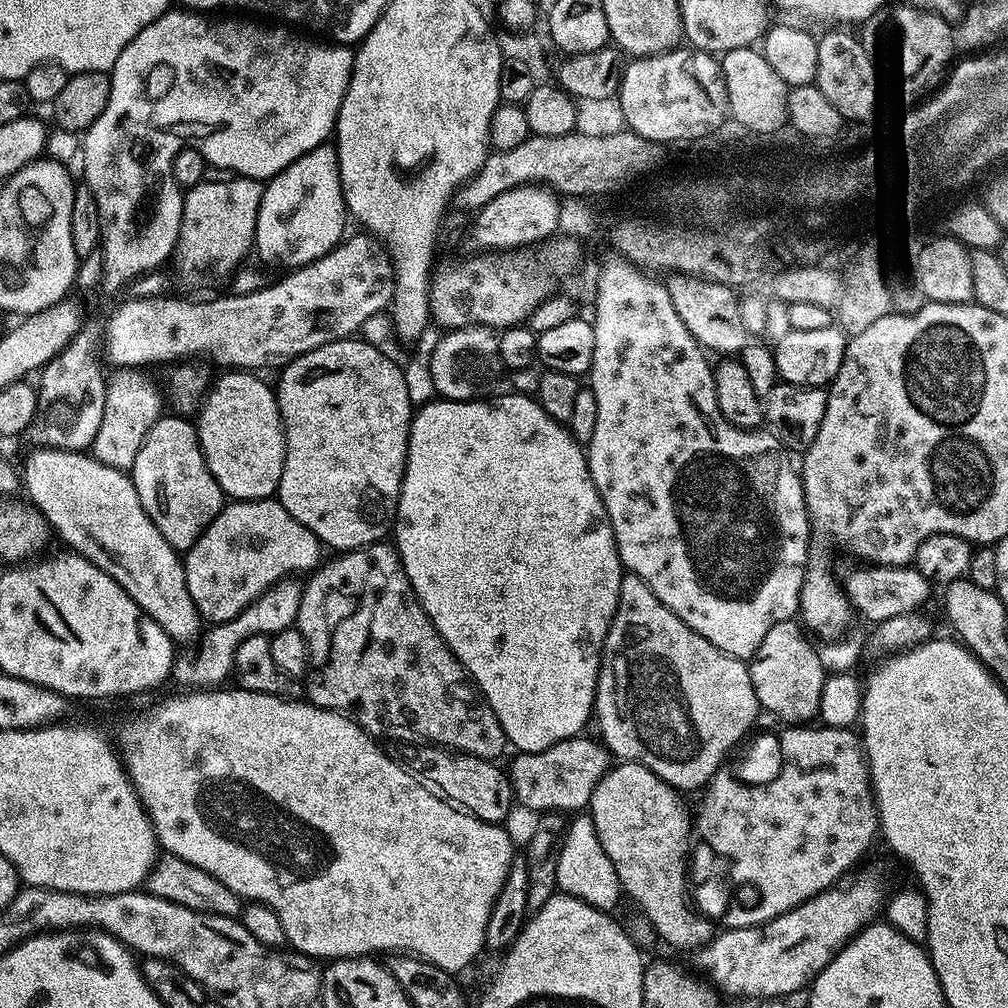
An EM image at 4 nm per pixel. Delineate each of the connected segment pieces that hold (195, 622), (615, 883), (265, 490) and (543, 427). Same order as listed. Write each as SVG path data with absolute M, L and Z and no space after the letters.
M42 448L31 454L22 470L22 488L28 491L27 499L48 520L49 529L55 535L57 532L75 555L86 557L110 574L177 645L199 637L202 621L190 590L186 590L181 553L158 534L158 526L146 514L131 475L103 465L87 451Z
M576 814L567 825L564 838L560 842L558 854L557 889L565 896L573 896L603 912L611 913L612 907L622 900L620 879L614 870L614 862L610 862L610 854L602 850L602 842L598 842L598 830L594 830L591 815Z
M228 370L223 374L225 376L218 377L207 389L198 408L200 449L206 458L206 466L210 474L214 474L225 497L232 500L266 500L275 497L282 478L286 446L284 445L284 423L280 421L280 407L276 405L273 385L259 380L256 377L259 375L252 370Z
M519 394L507 395L508 396L500 396L497 400L484 400L485 398L477 398L475 400L445 400L443 398L432 398L429 404L424 404L421 408L419 405L419 407L415 409L412 417L412 429L408 432L408 461L404 467L404 481L400 487L400 501L396 507L396 519L394 521L394 537L396 536L396 540L394 539L394 547L397 554L400 556L400 561L404 567L404 573L410 582L410 586L414 590L417 602L422 606L422 610L426 610L430 622L434 622L438 634L442 634L442 638L448 643L453 654L460 659L461 666L468 671L472 683L480 689L480 694L490 706L490 710L494 710L494 714L498 718L498 722L504 731L505 741L507 741L511 747L513 744L513 746L516 747L515 751L517 753L544 752L550 746L554 746L558 742L568 740L572 736L581 735L586 720L590 719L594 714L596 683L598 682L598 674L600 673L600 658L604 655L604 643L606 642L606 634L608 633L608 627L612 621L612 615L616 612L622 565L620 563L620 555L616 549L614 530L610 526L610 518L606 514L606 506L602 502L602 498L598 494L598 490L590 478L588 458L585 449L572 437L572 433L568 431L567 427L559 424L554 418L550 418L550 414L546 414L546 410L542 410L542 406L533 397L521 396Z

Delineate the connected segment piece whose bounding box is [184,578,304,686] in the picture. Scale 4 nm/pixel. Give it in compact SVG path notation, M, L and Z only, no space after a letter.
M285 578L279 580L277 584L271 586L256 599L253 604L242 614L230 618L221 624L211 625L203 637L204 648L200 649L196 657L193 658L192 664L184 668L184 676L189 680L192 686L220 686L225 683L224 680L233 675L232 659L242 642L251 636L262 636L273 632L281 632L295 625L298 618L298 606L302 602L304 593L301 581L296 578Z

